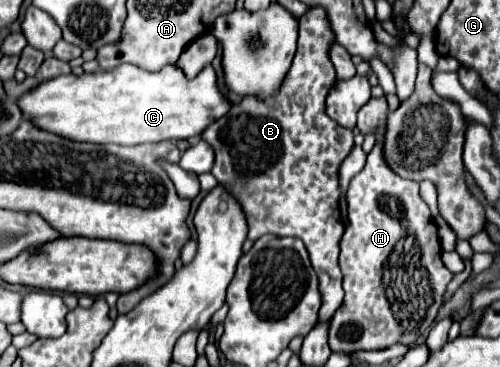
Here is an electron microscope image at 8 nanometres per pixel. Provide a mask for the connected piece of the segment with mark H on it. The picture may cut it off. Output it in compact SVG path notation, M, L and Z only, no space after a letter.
M373 97L357 113L357 127L363 135L375 137L375 147L367 155L367 163L361 173L357 173L347 191L347 219L349 227L341 239L339 267L343 271L343 289L345 299L341 309L333 315L329 323L329 347L331 351L377 351L387 349L395 343L407 347L417 341L425 341L429 329L433 327L437 313L443 305L443 295L447 285L453 281L453 273L441 261L441 245L437 237L437 225L431 219L431 211L419 193L419 183L403 179L387 167L383 159L383 131L387 129L387 99Z

